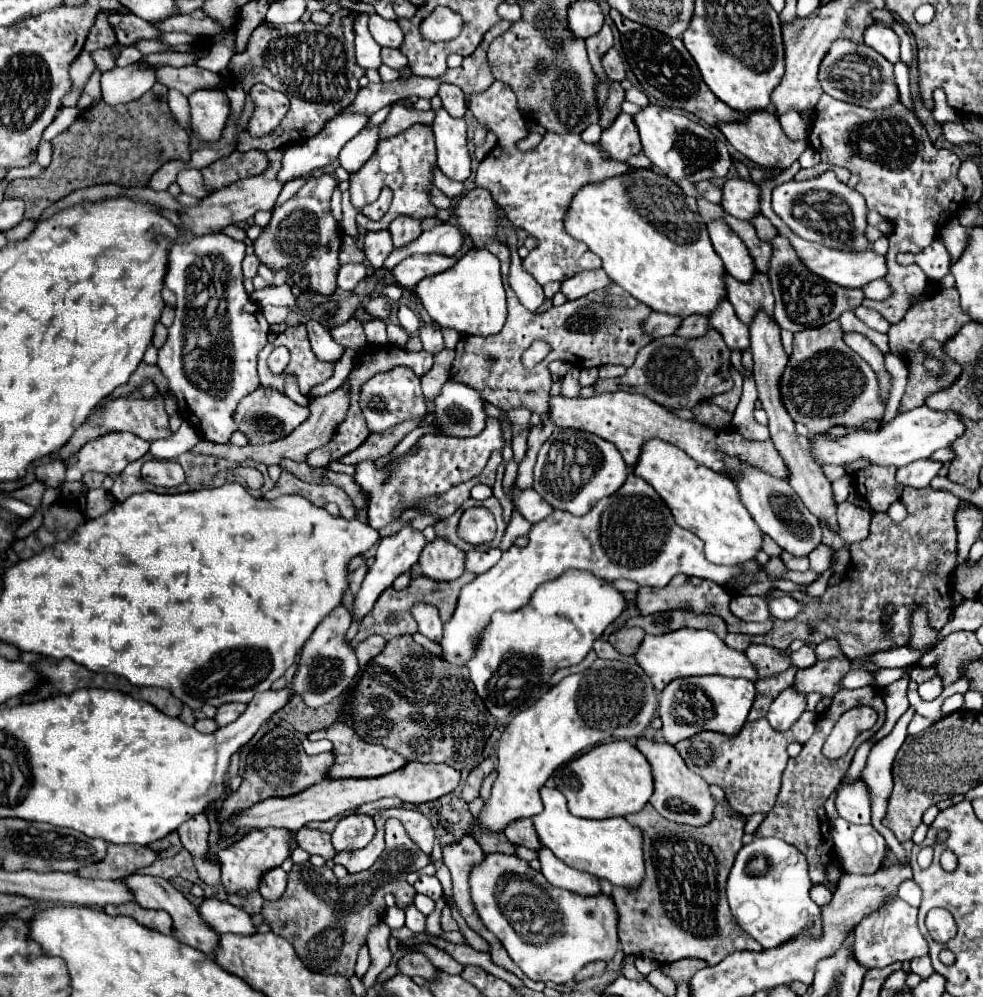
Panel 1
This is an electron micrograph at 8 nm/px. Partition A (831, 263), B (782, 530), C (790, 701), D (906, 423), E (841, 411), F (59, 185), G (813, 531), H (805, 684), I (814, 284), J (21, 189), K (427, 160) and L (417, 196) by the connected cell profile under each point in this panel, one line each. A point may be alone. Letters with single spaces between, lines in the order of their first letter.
A
B G
C
D
E
F J
H
I
K L

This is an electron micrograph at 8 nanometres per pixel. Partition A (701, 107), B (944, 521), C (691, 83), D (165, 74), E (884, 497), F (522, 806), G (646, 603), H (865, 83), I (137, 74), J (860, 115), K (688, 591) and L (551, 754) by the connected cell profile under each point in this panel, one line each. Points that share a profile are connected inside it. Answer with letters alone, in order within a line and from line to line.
A C
B
D
E
F L
G K
H
I
J

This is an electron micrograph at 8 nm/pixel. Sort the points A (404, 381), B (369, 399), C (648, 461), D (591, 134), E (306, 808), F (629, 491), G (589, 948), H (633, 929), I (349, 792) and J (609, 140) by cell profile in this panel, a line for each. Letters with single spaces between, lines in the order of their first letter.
A B
C
D
E I
F
G
H
J

